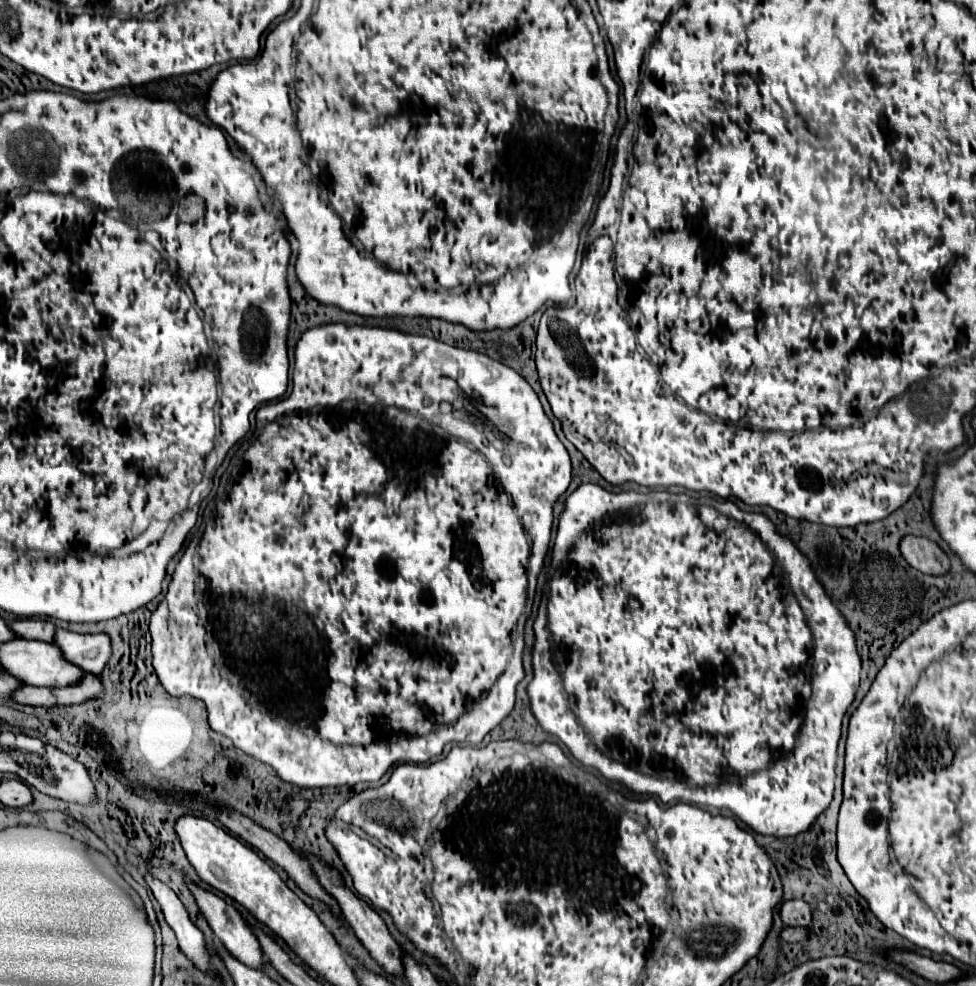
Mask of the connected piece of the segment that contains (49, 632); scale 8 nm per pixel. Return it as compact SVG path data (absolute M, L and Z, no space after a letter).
M14 620L8 622L8 626L18 638L42 642L52 642L54 638L54 624L48 620Z

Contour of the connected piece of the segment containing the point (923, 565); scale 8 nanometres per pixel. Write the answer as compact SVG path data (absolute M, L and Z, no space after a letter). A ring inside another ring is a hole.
M904 536L900 540L900 552L912 568L916 568L924 574L938 576L938 574L944 574L950 570L948 556L940 550L938 544L926 540L926 538Z

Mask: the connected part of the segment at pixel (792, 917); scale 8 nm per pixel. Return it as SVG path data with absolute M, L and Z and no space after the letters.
M804 900L782 902L778 914L786 926L810 926L810 906Z

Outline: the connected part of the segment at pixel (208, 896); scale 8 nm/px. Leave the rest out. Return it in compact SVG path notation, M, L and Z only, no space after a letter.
M184 878L184 884L186 884L186 888L188 888L188 892L194 896L194 900L196 900L196 904L198 904L198 908L200 908L200 912L202 912L202 916L208 920L208 924L210 924L210 928L212 928L212 932L218 936L218 940L226 946L226 950L234 956L234 958L238 958L242 964L246 964L246 966L250 966L250 968L262 968L262 962L264 962L264 956L262 956L262 950L258 948L258 940L254 938L254 934L250 932L250 928L248 928L248 924L244 922L244 918L240 916L240 912L234 908L234 906L230 906L230 904L226 904L222 898L218 898L216 894L212 894L212 892L208 892L208 890L204 890L204 888L200 888L198 884L194 884L190 878Z

